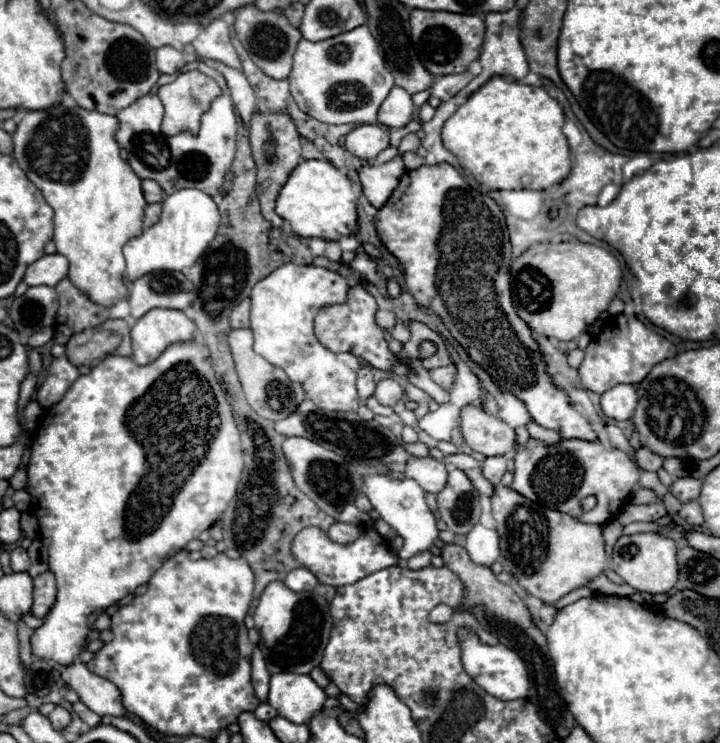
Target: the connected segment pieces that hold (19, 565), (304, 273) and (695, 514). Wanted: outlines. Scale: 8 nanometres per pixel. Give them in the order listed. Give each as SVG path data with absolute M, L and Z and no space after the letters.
M18 546L16 550L10 552L10 564L12 564L12 572L26 572L28 570L30 558L22 546Z
M284 264L252 288L250 328L254 332L254 352L270 364L282 368L292 382L302 384L306 398L328 412L354 412L360 406L356 392L356 372L360 360L350 352L328 352L316 334L314 318L324 306L344 304L348 280L338 272L318 266Z
M694 500L694 502L686 502L686 504L682 504L678 516L684 518L690 526L702 526L702 524L704 524L702 508L700 508L700 504L698 504L696 500Z

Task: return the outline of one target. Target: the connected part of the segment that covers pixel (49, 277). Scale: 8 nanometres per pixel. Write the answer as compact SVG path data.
M46 254L26 268L28 286L56 286L68 274L68 260L62 254Z

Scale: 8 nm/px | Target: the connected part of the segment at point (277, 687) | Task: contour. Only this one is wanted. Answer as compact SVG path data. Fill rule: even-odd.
M280 672L270 680L268 704L294 724L308 724L310 718L324 708L326 698L324 690L318 688L308 674Z

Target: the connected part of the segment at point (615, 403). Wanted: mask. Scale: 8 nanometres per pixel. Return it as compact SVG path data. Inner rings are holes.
M618 384L600 396L600 408L612 420L630 420L636 402L636 388L630 384Z

